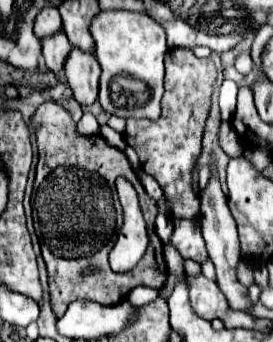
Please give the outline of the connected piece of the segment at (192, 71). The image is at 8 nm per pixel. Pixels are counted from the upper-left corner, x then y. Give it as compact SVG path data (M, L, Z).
M171 48L165 54L165 94L159 120L127 120L125 140L135 148L141 168L163 188L167 196L167 214L171 218L199 218L199 196L193 190L193 168L201 156L201 138L215 78L217 70L209 58L195 58L189 48Z

